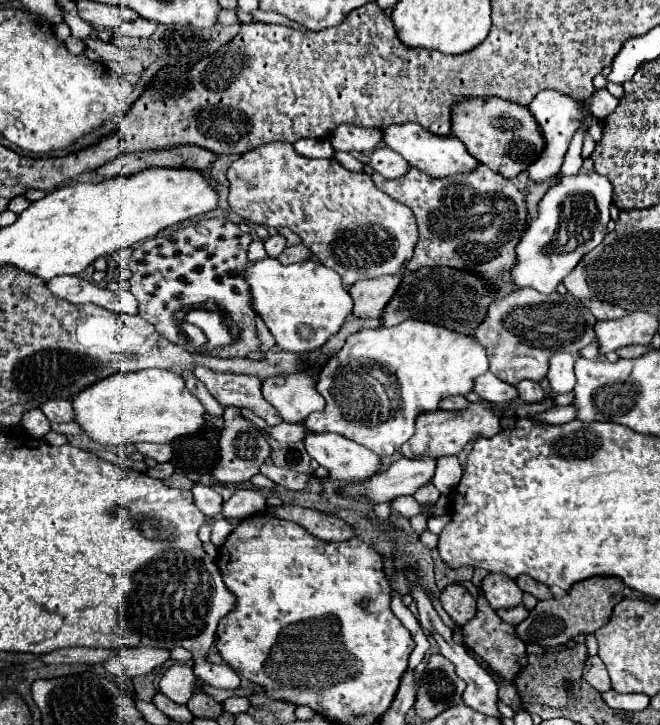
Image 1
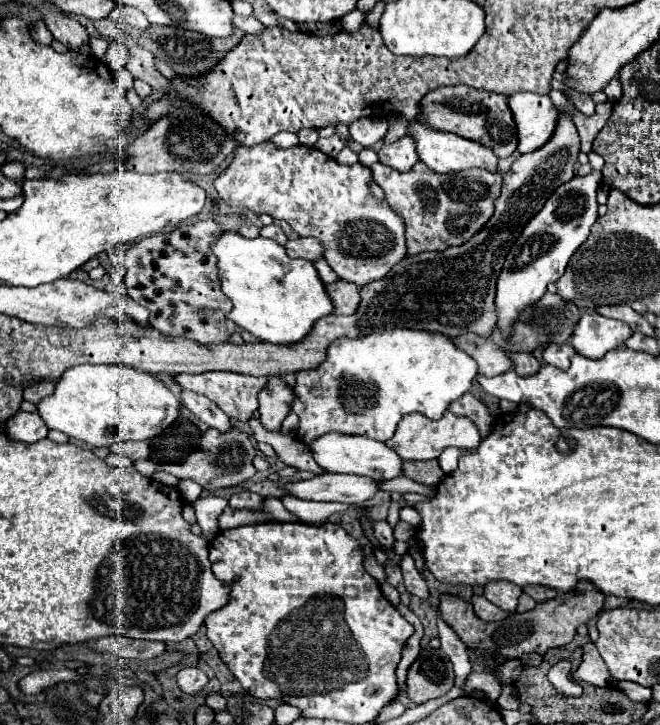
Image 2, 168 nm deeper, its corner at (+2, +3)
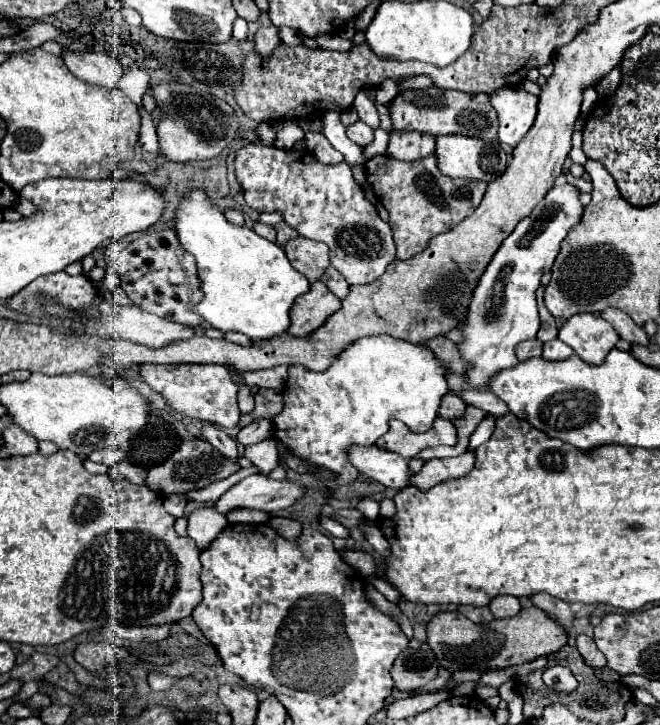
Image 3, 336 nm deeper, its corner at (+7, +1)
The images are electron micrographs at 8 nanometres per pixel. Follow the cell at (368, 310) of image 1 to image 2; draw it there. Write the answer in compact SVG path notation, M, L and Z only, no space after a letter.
M336 280L332 284L326 284L326 290L334 302L334 314L354 314L360 306L360 286L350 284L346 280Z

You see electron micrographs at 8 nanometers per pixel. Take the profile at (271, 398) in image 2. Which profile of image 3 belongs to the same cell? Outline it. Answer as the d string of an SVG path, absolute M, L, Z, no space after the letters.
M255 420L253 424L241 428L241 432L237 434L237 442L243 444L243 446L261 442L267 436L271 436L271 430L273 430L273 422L271 420Z

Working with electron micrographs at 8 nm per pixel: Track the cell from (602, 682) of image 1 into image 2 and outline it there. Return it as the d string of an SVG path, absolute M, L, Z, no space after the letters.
M592 642L584 644L584 660L582 660L580 668L576 670L576 678L584 680L592 686L600 686L600 688L612 684L612 676Z

